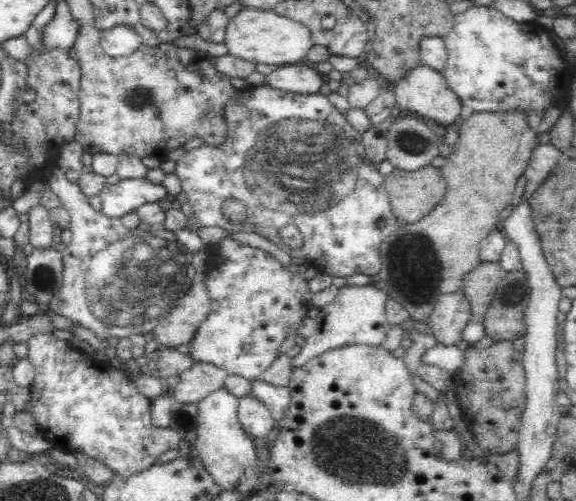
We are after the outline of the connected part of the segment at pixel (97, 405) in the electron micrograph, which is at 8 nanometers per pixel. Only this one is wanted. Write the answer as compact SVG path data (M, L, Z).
M37 334L27 341L31 363L36 369L30 382L30 395L24 409L17 413L33 418L36 431L58 449L67 453L84 452L112 470L115 477L127 477L143 472L159 460L171 448L179 447L180 435L170 427L158 428L151 417L151 402L145 393L128 376L128 373L109 364L106 358L82 351L67 340L59 340L52 334Z

